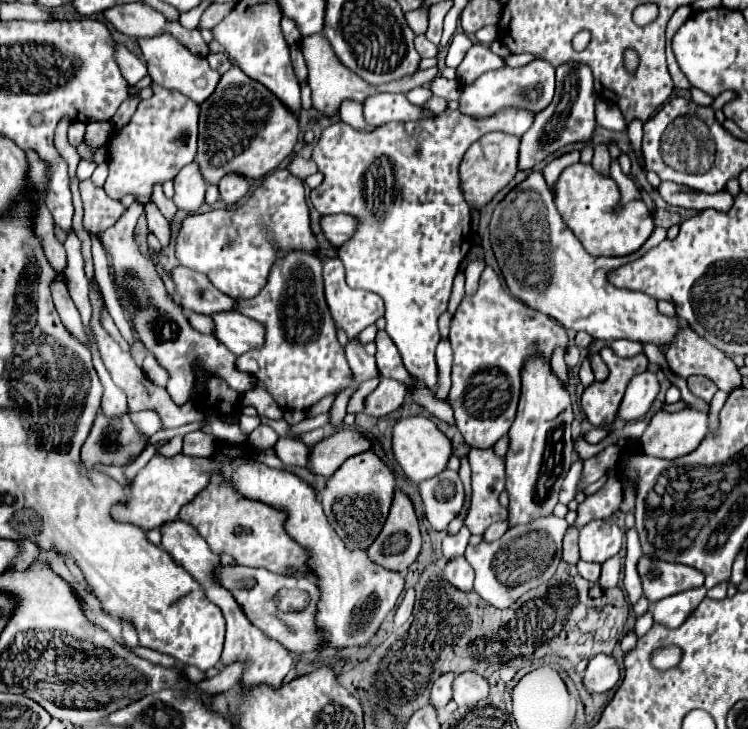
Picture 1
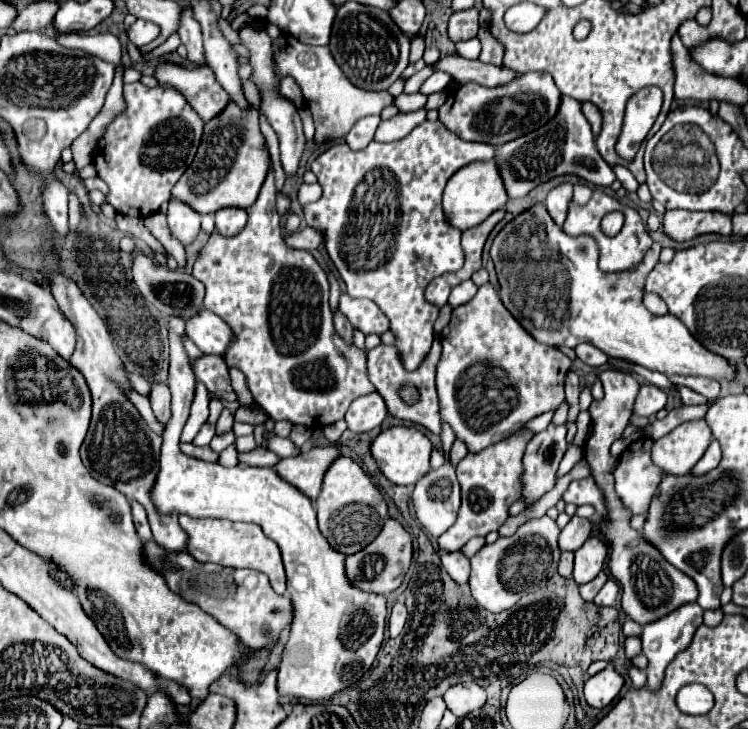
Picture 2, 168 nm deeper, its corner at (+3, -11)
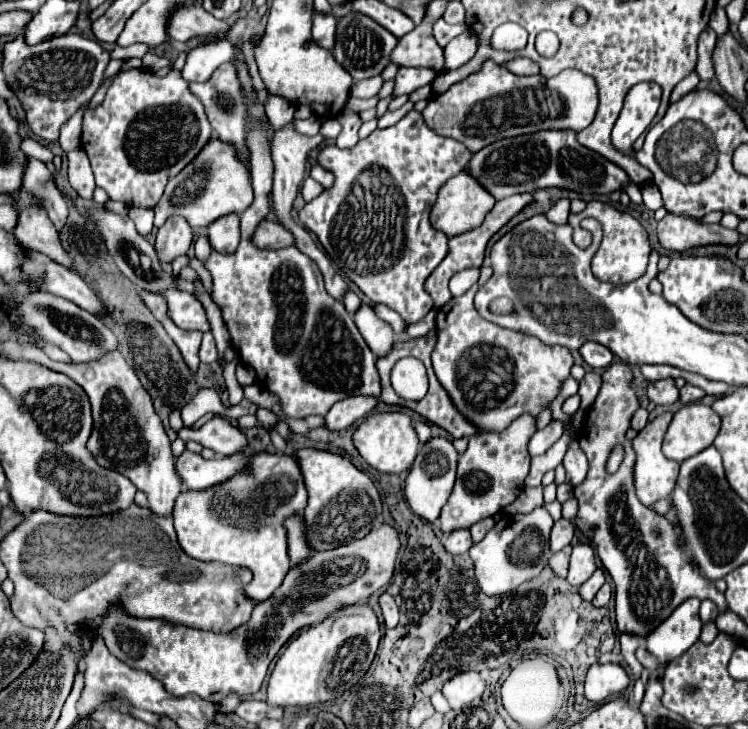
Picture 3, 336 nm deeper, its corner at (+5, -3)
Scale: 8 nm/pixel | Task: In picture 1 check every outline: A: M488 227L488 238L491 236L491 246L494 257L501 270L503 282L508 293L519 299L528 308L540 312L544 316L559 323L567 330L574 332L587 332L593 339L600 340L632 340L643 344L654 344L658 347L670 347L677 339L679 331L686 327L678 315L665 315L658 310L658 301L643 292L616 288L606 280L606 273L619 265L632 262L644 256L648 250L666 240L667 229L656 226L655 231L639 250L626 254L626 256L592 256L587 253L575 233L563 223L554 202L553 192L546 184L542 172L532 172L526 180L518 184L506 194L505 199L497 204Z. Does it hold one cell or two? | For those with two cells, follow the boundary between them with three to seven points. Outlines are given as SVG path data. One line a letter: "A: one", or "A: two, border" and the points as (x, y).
A: one

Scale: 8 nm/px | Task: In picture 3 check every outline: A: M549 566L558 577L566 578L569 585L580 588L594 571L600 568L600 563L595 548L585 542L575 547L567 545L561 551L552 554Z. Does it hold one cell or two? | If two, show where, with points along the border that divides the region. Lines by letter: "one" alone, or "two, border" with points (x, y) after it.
A: two, border (573, 547), (569, 556), (566, 577)

